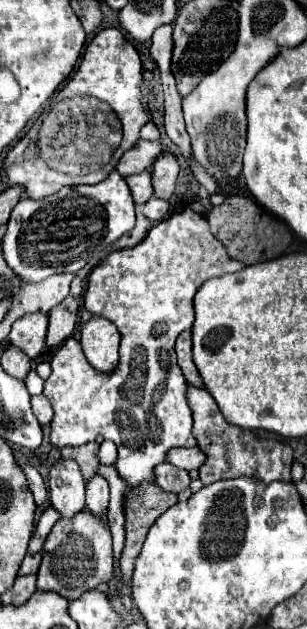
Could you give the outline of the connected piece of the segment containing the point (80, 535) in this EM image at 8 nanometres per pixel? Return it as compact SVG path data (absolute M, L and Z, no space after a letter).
M86 510L74 518L60 518L42 548L42 564L38 570L38 590L56 592L66 600L76 600L84 592L112 578L112 536L100 518L92 518Z

